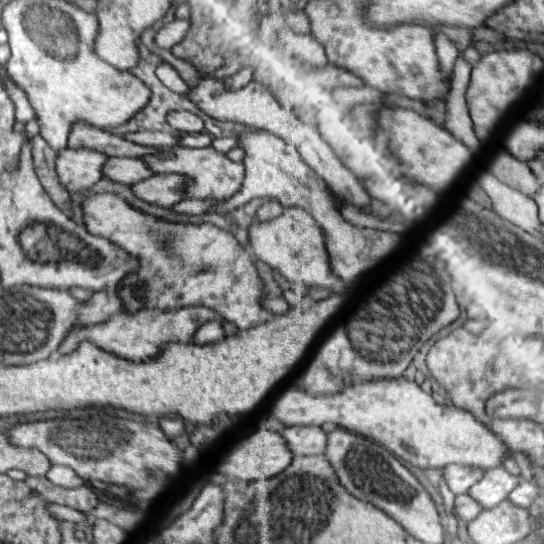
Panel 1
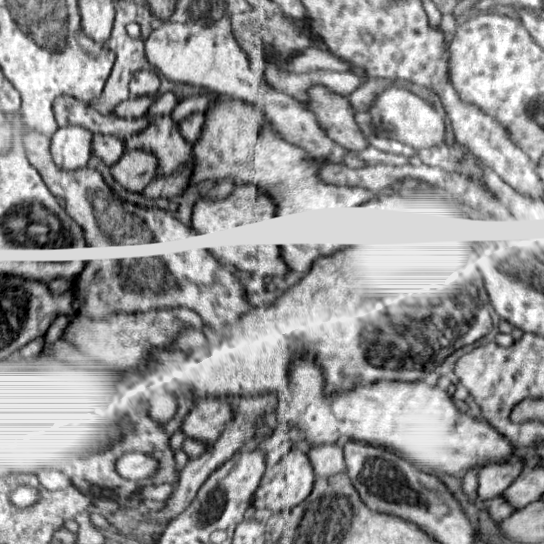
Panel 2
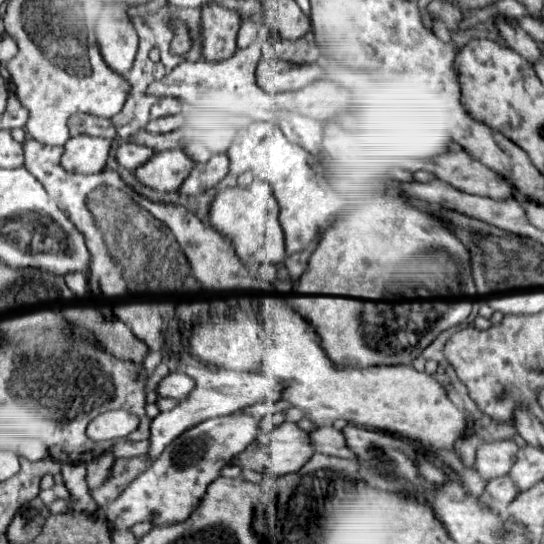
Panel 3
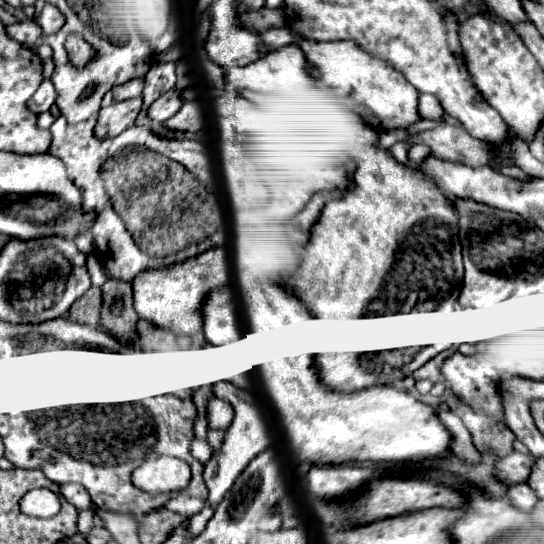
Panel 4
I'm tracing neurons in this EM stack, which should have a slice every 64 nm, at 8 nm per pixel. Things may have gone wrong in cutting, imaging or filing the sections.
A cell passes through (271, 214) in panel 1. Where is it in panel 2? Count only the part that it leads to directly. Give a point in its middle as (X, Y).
(222, 190)

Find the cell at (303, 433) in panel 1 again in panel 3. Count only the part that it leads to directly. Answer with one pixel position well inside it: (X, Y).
(327, 440)

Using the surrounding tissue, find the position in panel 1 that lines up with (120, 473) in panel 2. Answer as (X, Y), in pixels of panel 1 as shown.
(143, 482)

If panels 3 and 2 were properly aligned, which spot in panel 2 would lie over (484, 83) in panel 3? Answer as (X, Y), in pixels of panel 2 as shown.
(488, 60)

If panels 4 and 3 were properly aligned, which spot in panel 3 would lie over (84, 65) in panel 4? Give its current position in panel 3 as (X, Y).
(48, 90)

